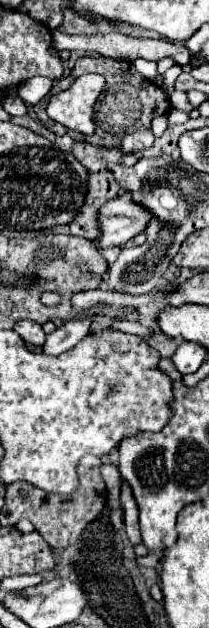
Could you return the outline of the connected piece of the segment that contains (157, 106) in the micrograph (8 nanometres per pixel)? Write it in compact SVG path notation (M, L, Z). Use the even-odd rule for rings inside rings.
M83 57L83 59L77 59L77 65L73 67L71 71L71 77L65 77L58 81L54 81L54 85L51 89L49 95L45 95L37 105L33 105L33 111L37 113L39 121L47 127L47 129L53 129L55 123L47 117L45 113L45 107L51 99L51 95L58 94L66 89L68 89L74 82L75 77L79 75L85 75L85 73L101 73L107 81L107 89L105 89L105 97L103 101L99 103L99 127L95 131L95 135L91 137L83 137L83 141L91 143L91 145L99 145L99 147L117 147L123 137L135 129L139 129L141 125L147 127L149 123L145 121L151 121L155 115L165 115L169 113L169 101L165 99L163 91L151 83L149 79L141 77L133 63L129 61L113 61L113 59L103 59L103 57Z

